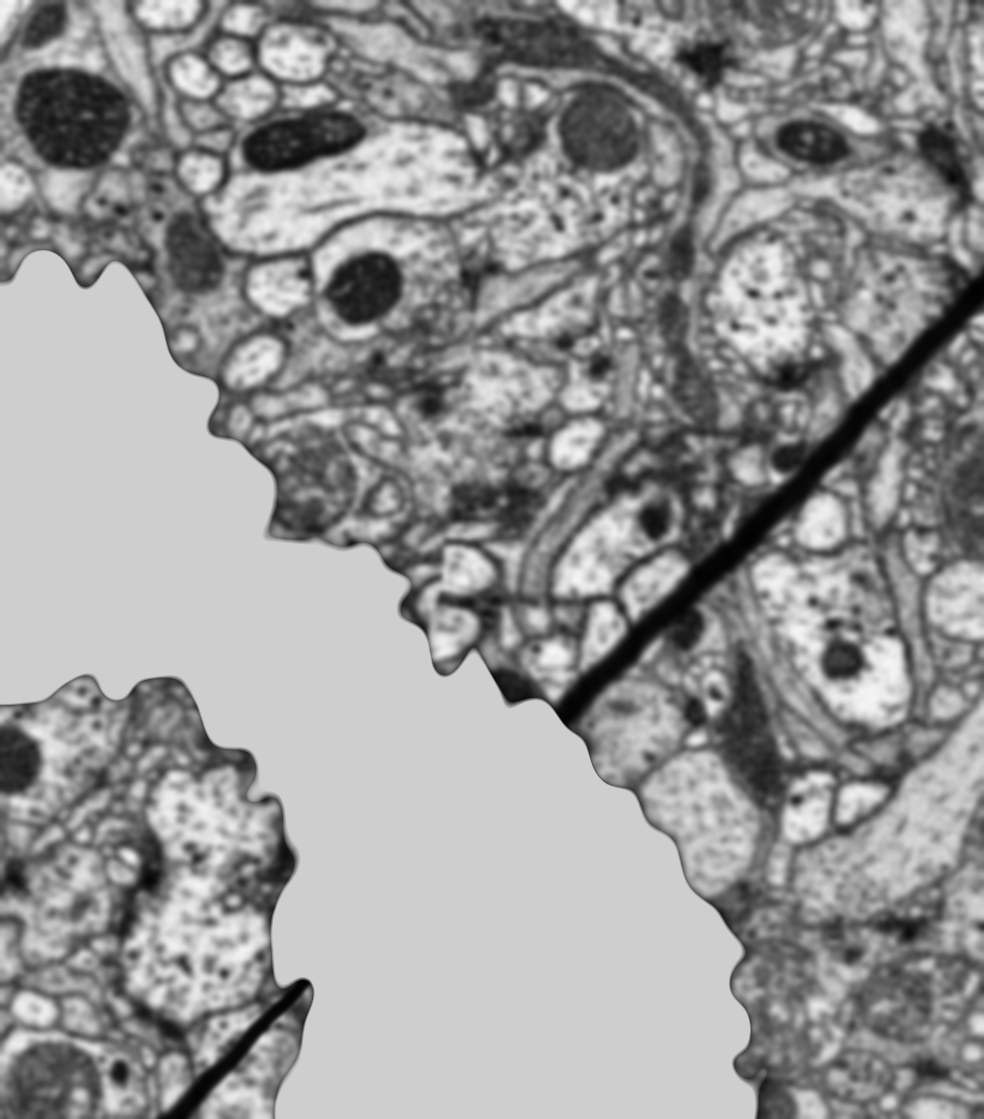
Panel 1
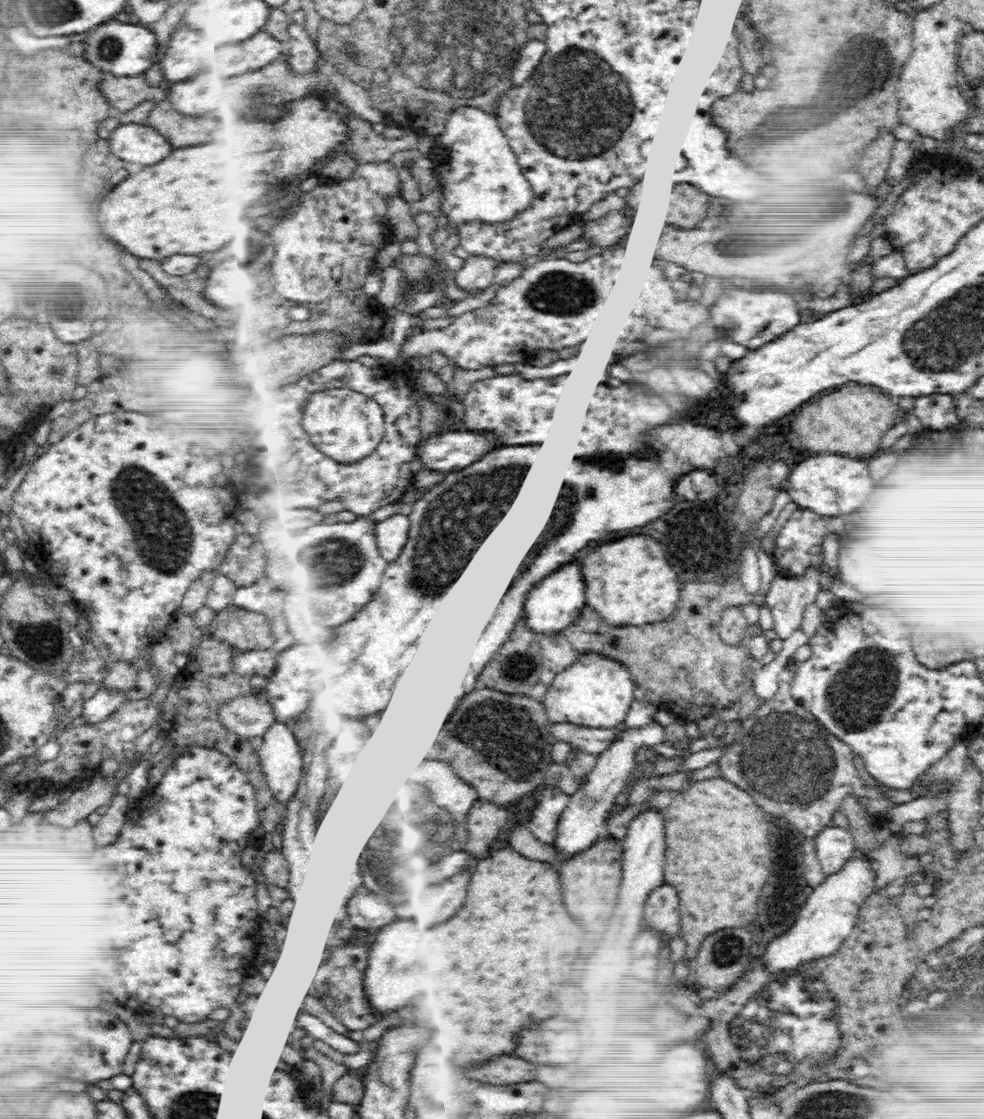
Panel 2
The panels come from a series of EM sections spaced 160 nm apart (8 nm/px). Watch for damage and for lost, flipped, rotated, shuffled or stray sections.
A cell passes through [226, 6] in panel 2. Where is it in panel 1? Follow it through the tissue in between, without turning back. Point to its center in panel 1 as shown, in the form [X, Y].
[290, 52]

